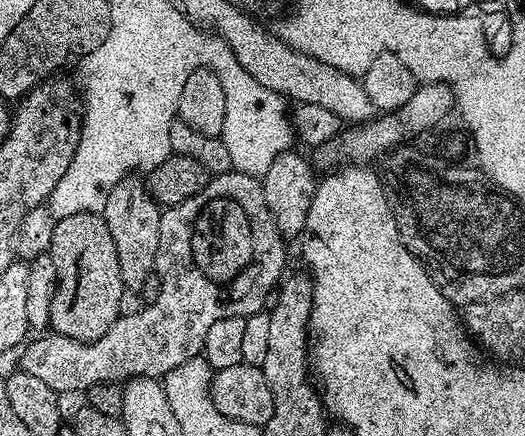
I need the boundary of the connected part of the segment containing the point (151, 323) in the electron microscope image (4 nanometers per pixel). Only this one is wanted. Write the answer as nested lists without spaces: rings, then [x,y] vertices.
[[[235,170],[213,175],[194,198],[186,198],[186,202],[161,211],[154,272],[164,281],[160,284],[156,301],[146,305],[137,316],[121,315],[102,338],[91,342],[55,334],[40,334],[37,340],[29,339],[22,348],[24,353],[20,356],[19,371],[34,374],[34,378],[46,382],[46,386],[57,394],[84,394],[96,384],[127,382],[133,376],[163,378],[170,370],[182,366],[182,362],[195,360],[203,353],[206,330],[210,330],[218,318],[253,316],[269,303],[274,289],[285,275],[284,244],[285,237],[280,235],[266,206],[264,189],[257,177]]]

